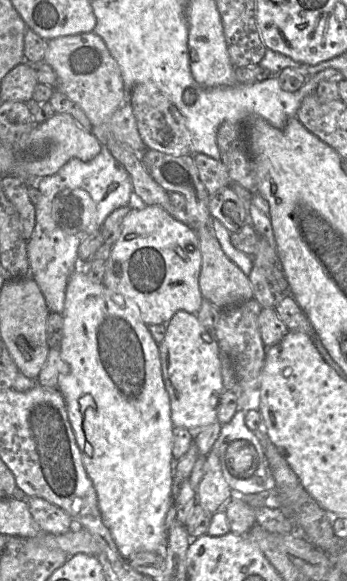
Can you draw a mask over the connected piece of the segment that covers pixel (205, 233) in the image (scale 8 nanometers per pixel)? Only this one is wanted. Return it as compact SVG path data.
M211 228L195 230L200 242L202 265L199 286L204 299L220 310L229 308L254 298L249 276L247 276L223 251Z

